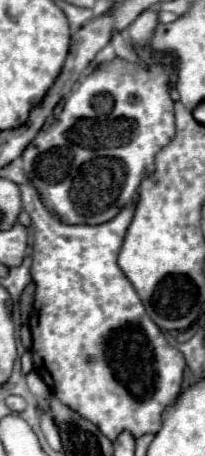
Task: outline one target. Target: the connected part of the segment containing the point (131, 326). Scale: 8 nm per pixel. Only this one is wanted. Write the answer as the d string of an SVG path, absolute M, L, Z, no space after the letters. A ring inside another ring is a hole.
M23 184L21 194L23 210L31 216L35 230L31 276L37 290L29 318L35 372L39 372L43 382L63 404L93 422L109 440L115 440L123 430L129 430L135 438L159 432L163 412L175 404L181 392L185 358L165 340L163 332L147 316L135 288L117 266L117 254L135 206L125 206L119 216L107 224L65 224L43 206L31 184ZM89 356L93 356L93 366L85 366L85 358Z

